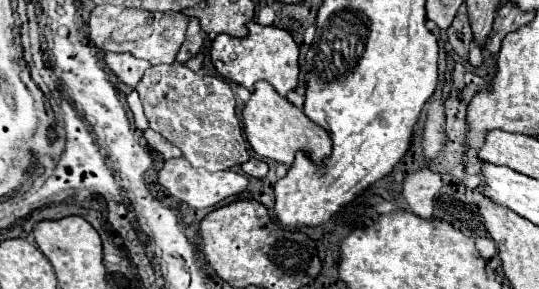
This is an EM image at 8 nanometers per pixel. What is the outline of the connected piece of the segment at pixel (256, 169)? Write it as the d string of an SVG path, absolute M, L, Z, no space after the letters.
M251 158L249 162L241 164L241 168L243 168L243 172L245 172L247 176L253 176L253 178L263 178L263 176L267 176L267 164L265 164L263 160L257 160L257 158Z

